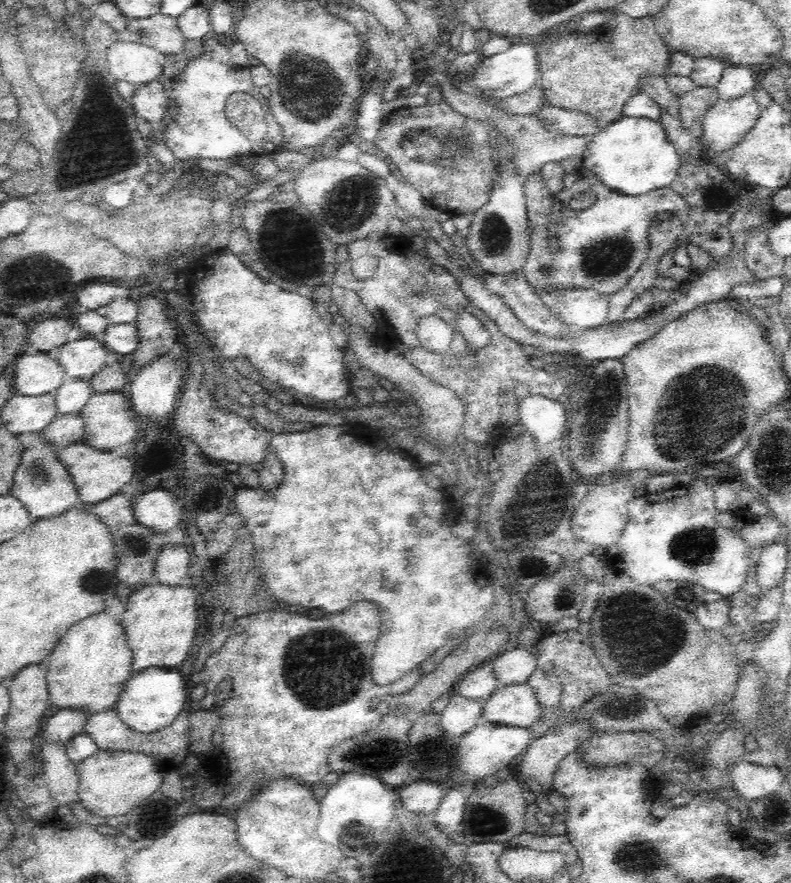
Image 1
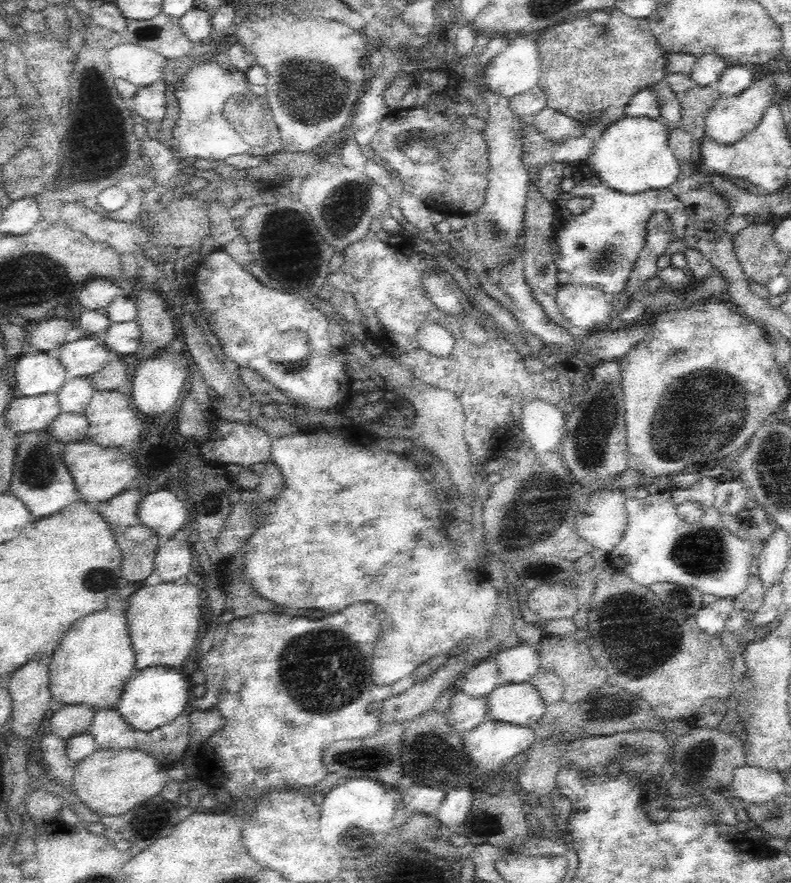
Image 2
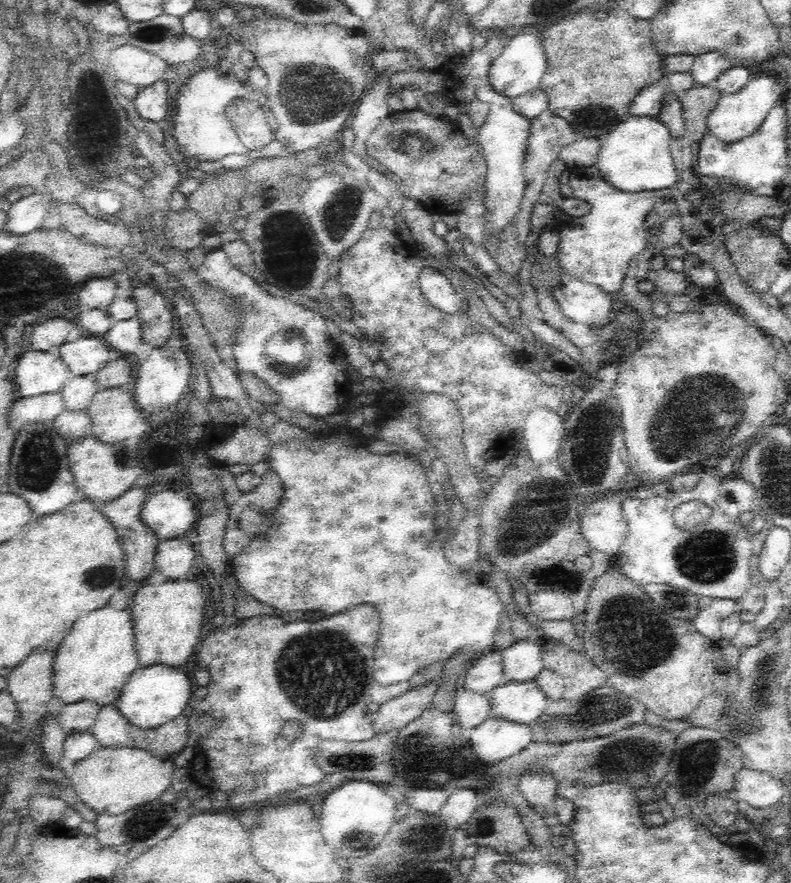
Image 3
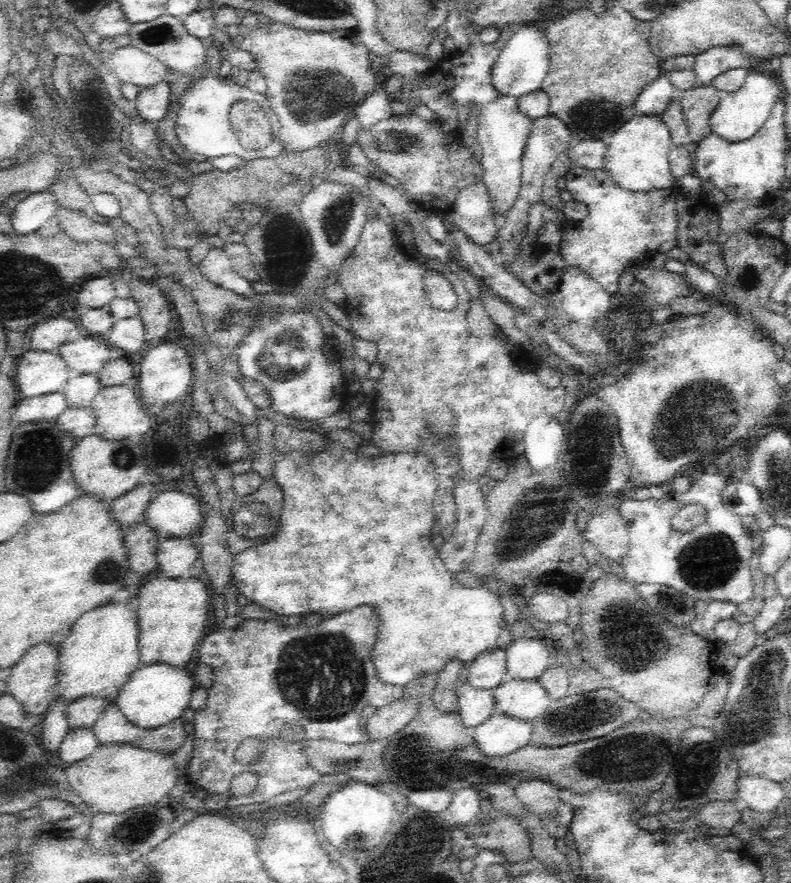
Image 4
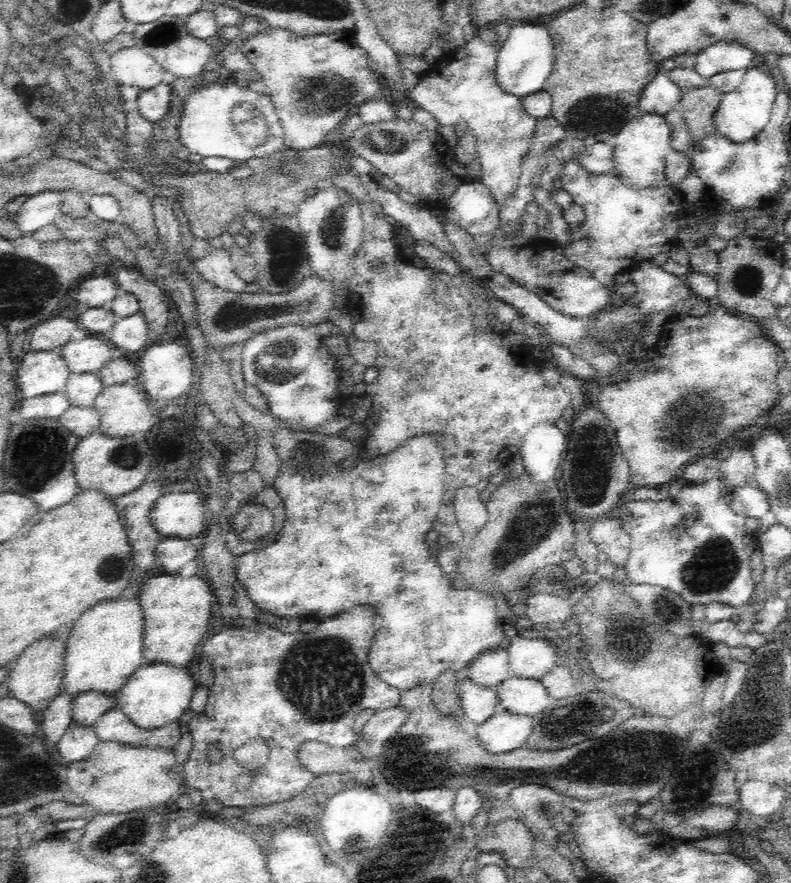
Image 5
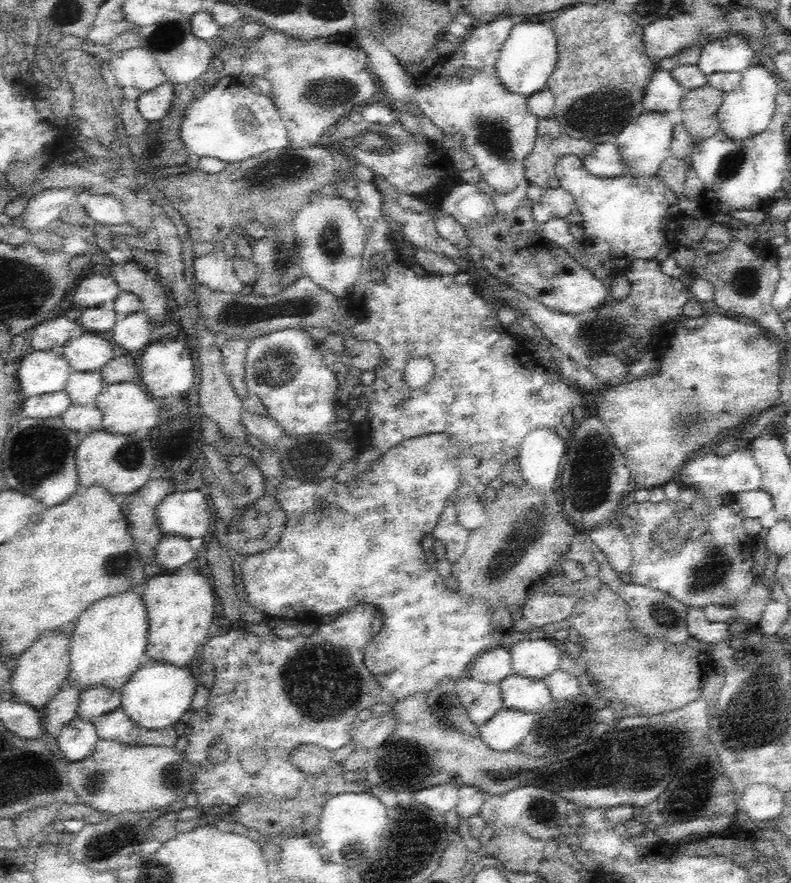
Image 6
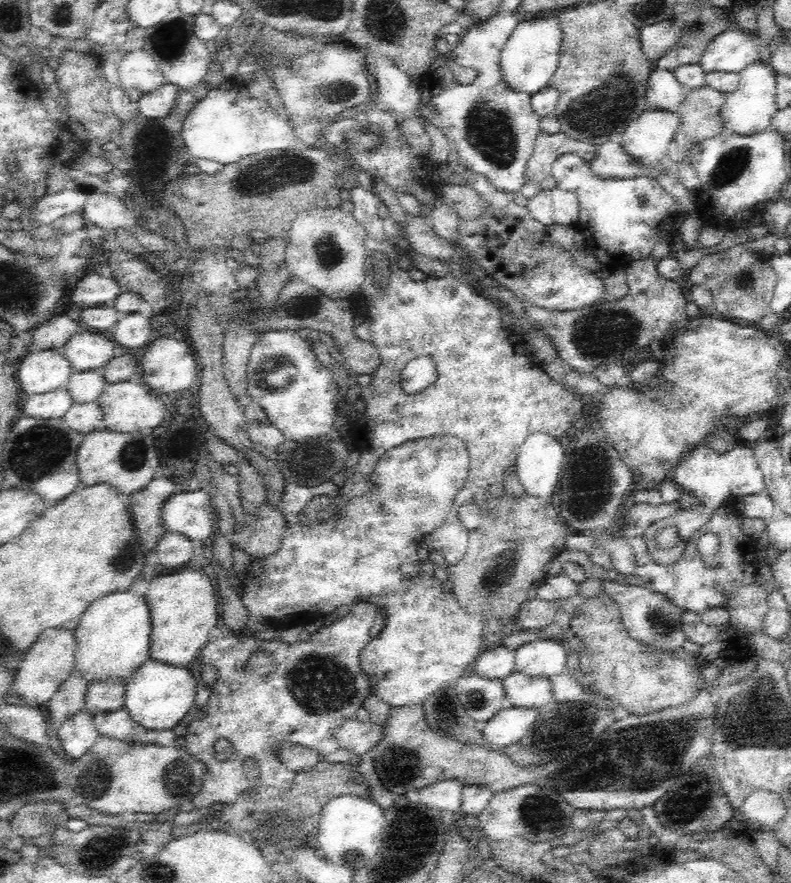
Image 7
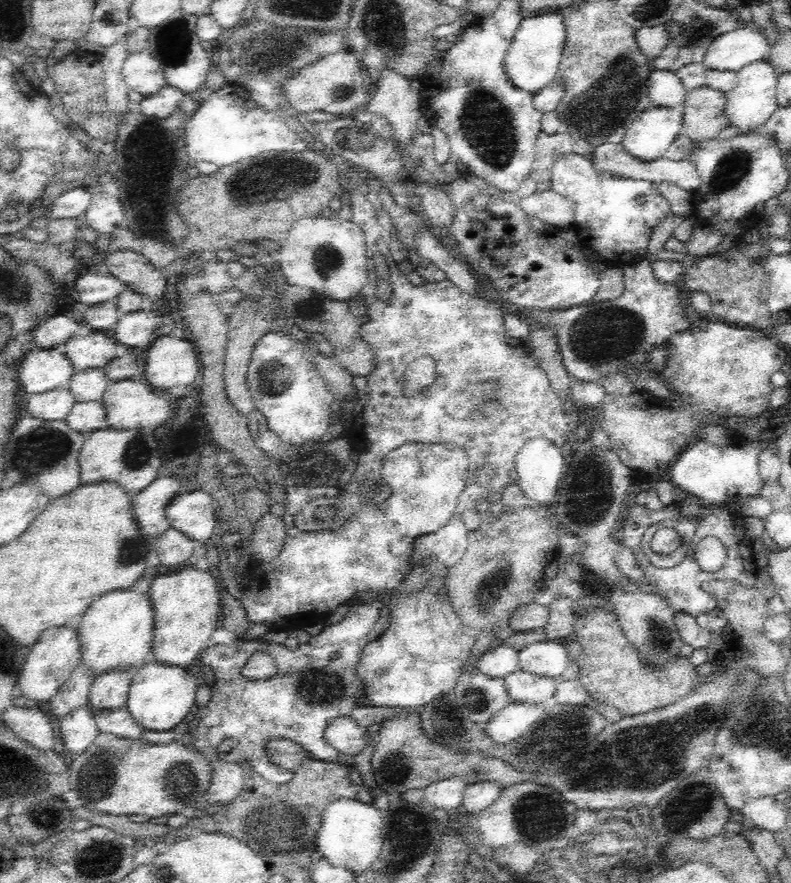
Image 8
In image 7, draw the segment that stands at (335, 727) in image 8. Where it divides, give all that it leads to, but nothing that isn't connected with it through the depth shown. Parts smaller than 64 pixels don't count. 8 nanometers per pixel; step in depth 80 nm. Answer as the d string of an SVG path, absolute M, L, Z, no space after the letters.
M352 719L344 722L341 727L337 728L335 732L335 738L337 738L337 743L340 748L346 748L353 752L352 756L360 756L366 754L371 754L377 744L382 740L385 731L385 722L383 726L379 724L374 724L370 719L368 720L358 720Z

